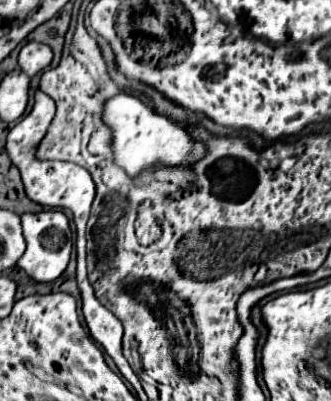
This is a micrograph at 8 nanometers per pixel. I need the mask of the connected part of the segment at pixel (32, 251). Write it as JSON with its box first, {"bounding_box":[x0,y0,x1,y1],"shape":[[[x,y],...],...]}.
{"bounding_box":[18,211,72,281],"shape":[[[42,211],[42,213],[26,213],[22,215],[22,227],[26,237],[26,253],[20,257],[18,267],[22,267],[36,281],[54,281],[68,267],[72,253],[72,231],[68,219],[62,211]]]}

